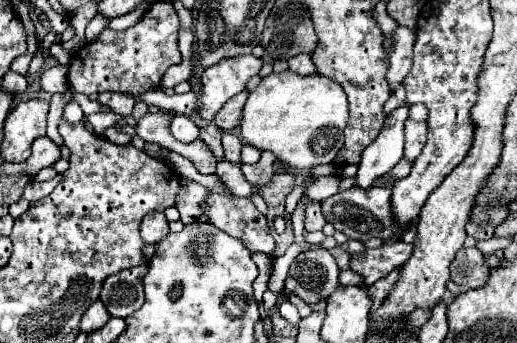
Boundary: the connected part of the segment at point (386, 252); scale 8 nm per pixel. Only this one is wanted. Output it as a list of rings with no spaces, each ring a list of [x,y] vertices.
[[[399,240],[391,246],[365,250],[363,256],[351,256],[351,270],[365,278],[363,286],[371,286],[375,280],[385,278],[393,268],[403,266],[413,252],[413,244]]]

